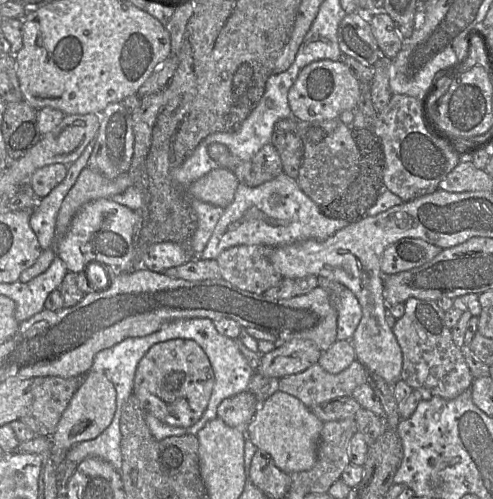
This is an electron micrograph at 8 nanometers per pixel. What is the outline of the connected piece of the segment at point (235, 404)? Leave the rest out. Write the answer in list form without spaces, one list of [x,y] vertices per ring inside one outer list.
[[[247,390],[224,399],[218,406],[217,417],[226,425],[246,432],[246,426],[253,418],[259,404],[256,396]]]

